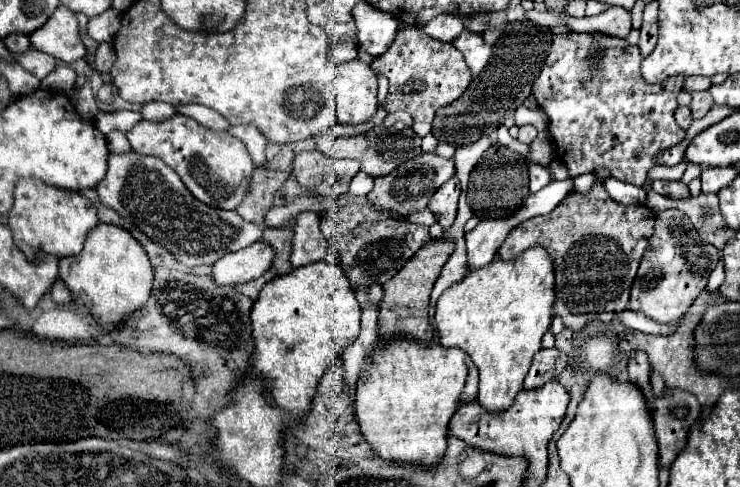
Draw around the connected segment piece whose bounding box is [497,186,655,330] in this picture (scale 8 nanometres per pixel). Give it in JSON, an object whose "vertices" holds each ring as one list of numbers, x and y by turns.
{"vertices":[[595,186,589,196,581,196,577,192,571,192,551,214,535,216,519,226,515,226,505,242,501,244,497,258,501,260,513,260,525,250,533,246,543,246,555,266,555,304,553,314,563,320,563,326,569,330,581,330,587,322,595,320,599,312,621,312,627,308,629,302,629,290,635,280,639,262,643,258,643,252,647,250,649,238,653,236,655,226,655,212,647,206,621,206,613,202,603,186]]}

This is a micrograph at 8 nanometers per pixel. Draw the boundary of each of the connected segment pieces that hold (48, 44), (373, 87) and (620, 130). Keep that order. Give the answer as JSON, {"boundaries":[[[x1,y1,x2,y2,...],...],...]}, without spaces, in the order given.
{"boundaries":[[[61,4,47,20,47,24,33,32,29,40,35,50,41,50,65,64,73,64,87,54,87,48,79,38,77,16]],[[361,60,349,64,329,64,327,68,327,88,331,88,335,106,337,106,337,122,343,126,363,126,377,112,377,76,369,64]],[[565,32,553,38,551,52,539,78,533,84,533,96,539,108,549,116,549,134,555,142,557,156,567,166,569,176,595,174,599,168,607,168,613,178,645,186,647,174,659,162,659,154,673,148,685,138,685,130,677,126,673,110,677,108,677,94,683,88,683,76,669,78,661,84,647,84,641,78,641,52,623,38,609,38,607,34,577,34]]]}

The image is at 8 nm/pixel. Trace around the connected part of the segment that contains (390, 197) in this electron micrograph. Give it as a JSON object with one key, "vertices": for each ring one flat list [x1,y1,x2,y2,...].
{"vertices":[[421,154,409,162,403,162,401,166,397,166,391,174,383,176,383,178,375,178,375,188,373,192,367,196,369,204,379,208,379,210,387,210,397,214,399,218,407,218,411,212,417,210,425,210,429,206,429,198,433,198,433,194,451,178,455,176,455,166,453,160,441,158,437,154]]}

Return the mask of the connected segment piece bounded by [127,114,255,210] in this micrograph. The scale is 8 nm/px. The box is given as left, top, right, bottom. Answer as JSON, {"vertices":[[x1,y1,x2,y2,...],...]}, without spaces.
{"vertices":[[175,114,165,122,139,120,127,132,127,138,137,154,161,158,169,168,177,172,177,176,197,200,215,208,235,210,243,200,251,172,255,170,255,164,251,162,241,140,237,140,229,132,213,132,183,114]]}

